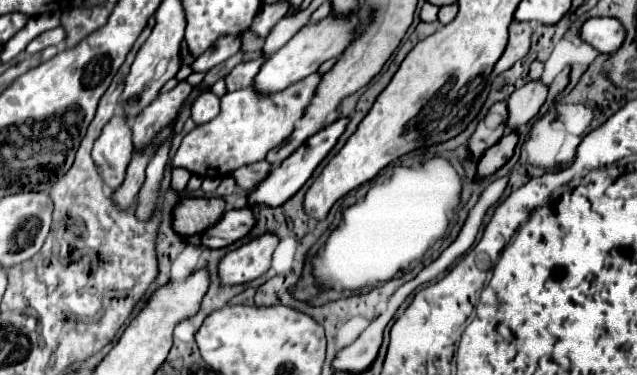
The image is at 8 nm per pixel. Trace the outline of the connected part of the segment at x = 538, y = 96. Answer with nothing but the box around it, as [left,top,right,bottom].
[508,79,548,129]

